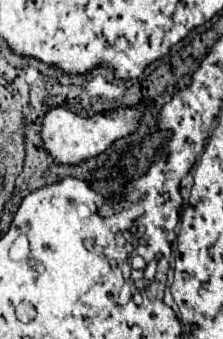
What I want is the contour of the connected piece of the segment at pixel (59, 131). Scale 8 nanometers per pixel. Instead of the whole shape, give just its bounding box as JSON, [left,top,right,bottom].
[41,105,143,163]

